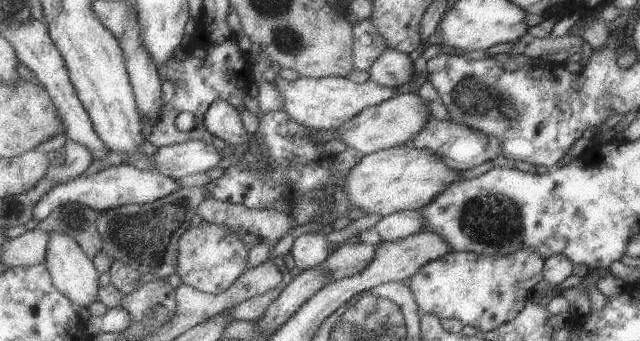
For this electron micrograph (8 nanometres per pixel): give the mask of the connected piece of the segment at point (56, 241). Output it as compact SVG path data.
M62 229L52 232L47 262L54 276L56 287L63 291L64 295L68 295L77 306L89 307L92 303L99 301L102 273L98 271L94 259L88 255L87 251L84 251L82 245L72 235L68 235Z

